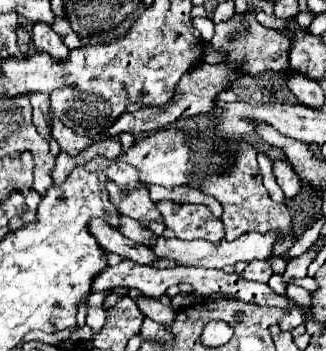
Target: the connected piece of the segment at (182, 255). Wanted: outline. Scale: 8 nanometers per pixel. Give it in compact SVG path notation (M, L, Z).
M248 232L242 234L238 240L220 240L220 244L208 242L208 240L166 240L164 236L156 236L156 242L150 244L152 252L158 258L168 258L174 260L178 266L204 266L204 268L224 268L228 264L236 264L236 262L252 262L252 260L266 260L270 256L270 246L274 244L276 234L268 232L268 234L258 234L258 232Z

